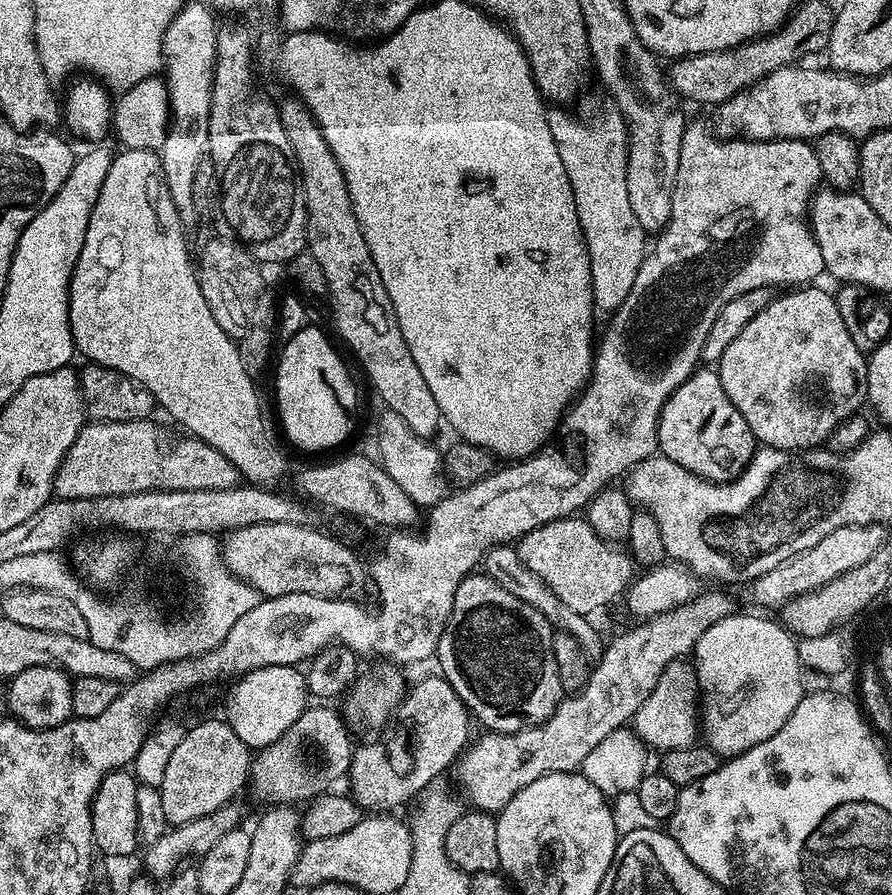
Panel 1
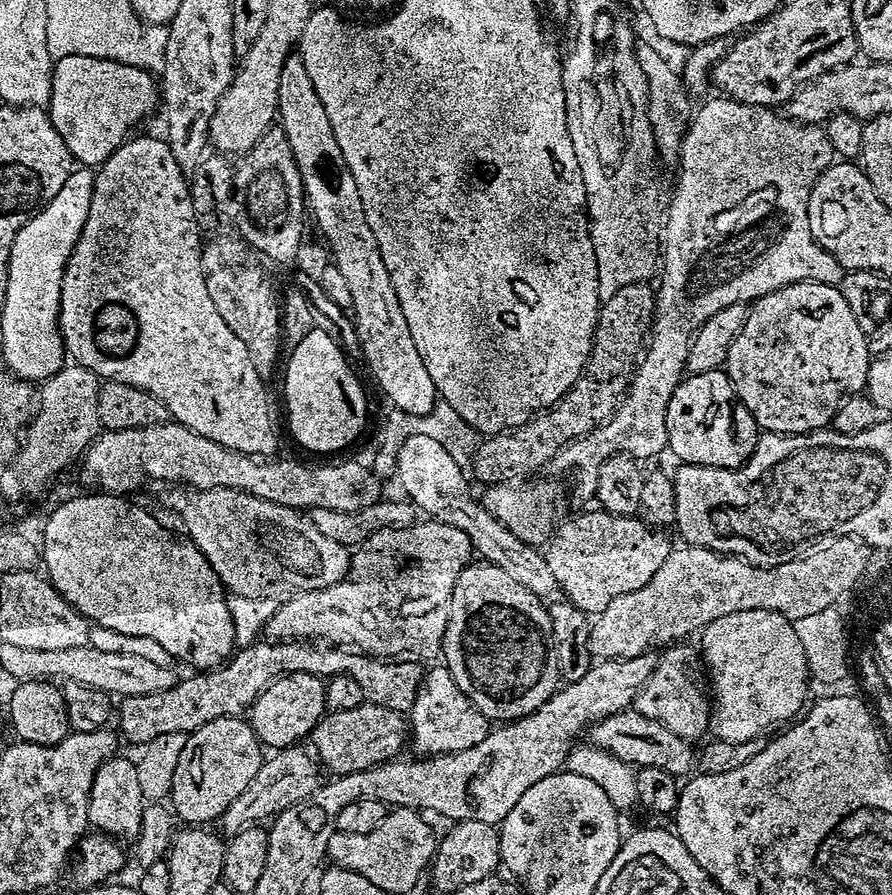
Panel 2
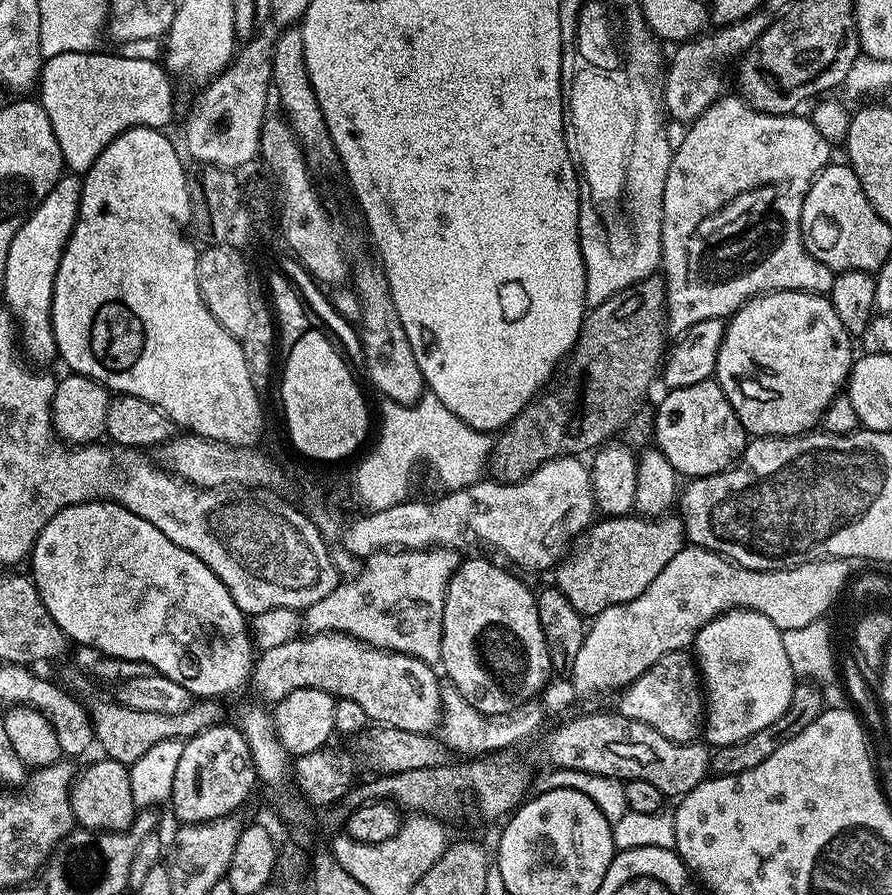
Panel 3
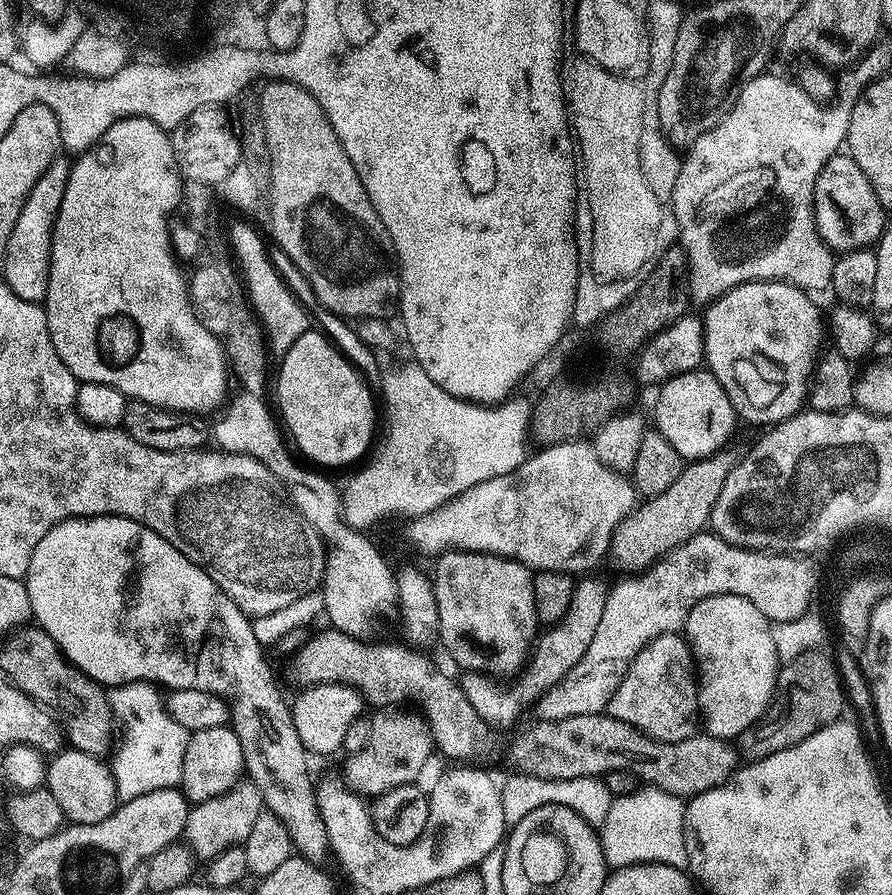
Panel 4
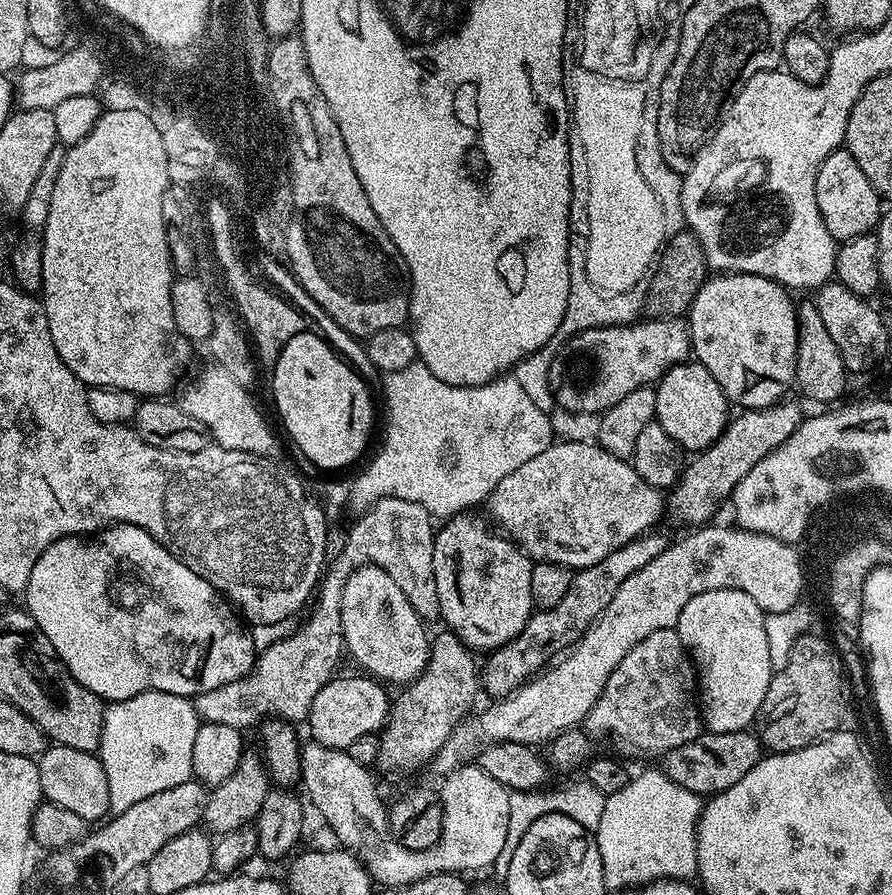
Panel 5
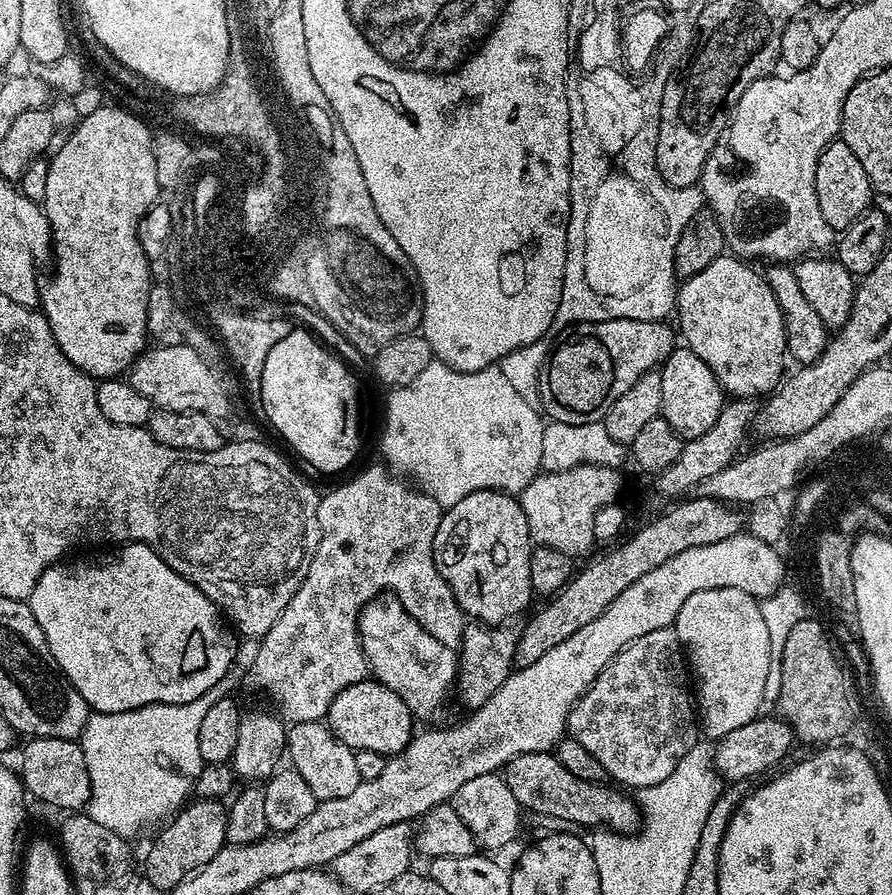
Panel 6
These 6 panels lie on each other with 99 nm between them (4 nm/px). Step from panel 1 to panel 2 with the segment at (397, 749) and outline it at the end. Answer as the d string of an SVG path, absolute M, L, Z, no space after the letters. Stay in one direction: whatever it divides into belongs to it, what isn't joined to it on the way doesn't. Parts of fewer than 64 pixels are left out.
M433 665L423 673L415 699L408 709L410 746L420 756L444 755L470 749L482 742L490 731L490 722L461 694L447 667Z

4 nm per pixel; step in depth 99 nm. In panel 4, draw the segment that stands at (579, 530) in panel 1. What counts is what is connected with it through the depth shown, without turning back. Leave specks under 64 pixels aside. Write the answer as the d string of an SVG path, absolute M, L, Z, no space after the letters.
M721 450L706 460L685 463L678 478L662 494L647 497L617 526L612 535L610 560L624 574L639 574L645 568L651 568L691 536L697 536L709 527L712 507L718 500L718 494L722 494L722 482L726 482L734 463L734 456L730 453Z

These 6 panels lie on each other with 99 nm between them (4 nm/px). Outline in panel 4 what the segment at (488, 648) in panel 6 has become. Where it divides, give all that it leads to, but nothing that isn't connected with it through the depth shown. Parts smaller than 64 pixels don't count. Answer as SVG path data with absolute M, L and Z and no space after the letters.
M380 710L371 717L370 740L362 750L349 755L344 764L343 783L351 788L353 792L364 798L375 798L394 790L403 784L415 784L421 778L420 771L428 764L428 759L434 755L434 747L428 725L421 715L410 712L410 710Z

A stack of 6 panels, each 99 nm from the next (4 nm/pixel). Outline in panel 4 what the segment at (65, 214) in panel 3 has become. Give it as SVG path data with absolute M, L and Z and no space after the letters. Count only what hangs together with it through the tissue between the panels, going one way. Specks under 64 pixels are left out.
M58 158L48 167L46 174L38 178L34 190L30 190L30 198L26 198L26 206L22 206L22 214L18 214L18 222L14 222L14 230L10 230L10 242L6 242L6 254L2 258L3 283L18 298L26 301L39 303L48 292L48 271L52 265L52 231L56 225L56 215L62 206L62 194L66 194L69 167L69 161Z

